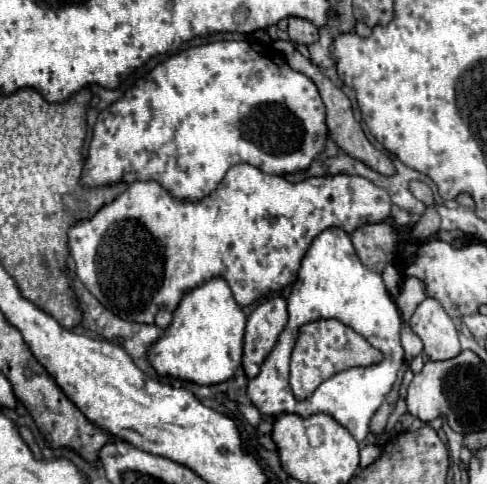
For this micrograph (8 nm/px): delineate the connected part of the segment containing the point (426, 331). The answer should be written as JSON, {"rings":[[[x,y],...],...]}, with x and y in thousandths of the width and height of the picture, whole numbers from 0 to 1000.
{"rings":[[[875,614],[850,643],[842,671],[850,688],[867,700],[871,729],[883,742],[912,746],[945,729],[945,705],[932,663],[895,618]]]}

